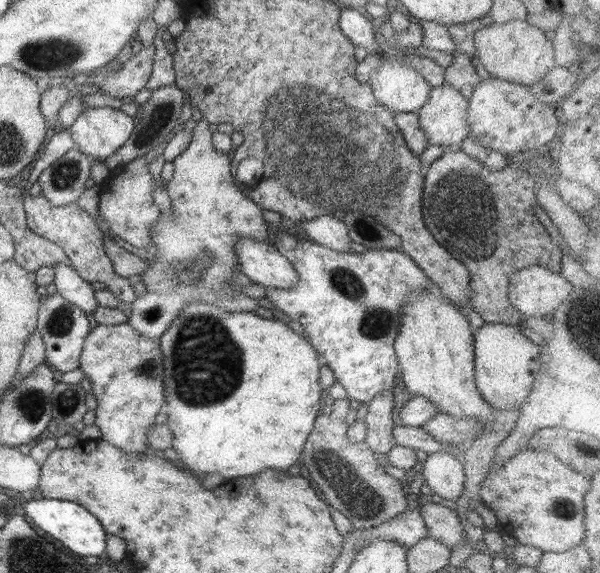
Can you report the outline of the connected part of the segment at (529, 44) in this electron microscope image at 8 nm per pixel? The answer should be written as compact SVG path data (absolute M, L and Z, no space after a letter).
M513 20L511 24L493 22L475 33L474 48L474 63L483 66L491 77L527 87L536 84L555 65L552 44L545 33L523 20Z

